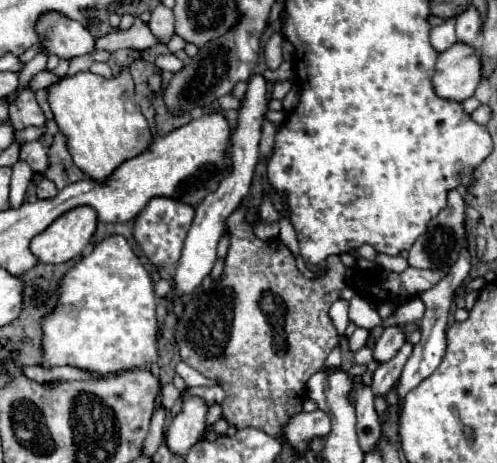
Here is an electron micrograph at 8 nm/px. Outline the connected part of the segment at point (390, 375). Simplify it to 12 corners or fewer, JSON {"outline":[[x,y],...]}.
{"outline":[[410,342],[372,376],[372,392],[386,394],[400,378],[412,348]]}

